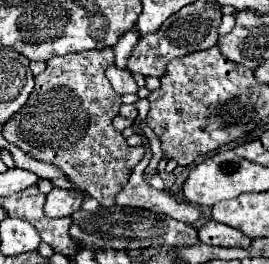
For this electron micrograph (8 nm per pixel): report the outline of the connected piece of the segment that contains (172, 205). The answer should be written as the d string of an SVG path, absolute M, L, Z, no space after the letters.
M150 152L144 156L144 160L132 170L128 184L120 190L120 194L116 196L116 206L134 206L134 208L144 208L144 210L152 210L156 214L166 214L172 216L180 222L192 224L200 218L200 208L192 206L192 204L180 204L174 198L168 196L168 192L160 192L154 190L146 178L142 176L144 168L150 162Z

